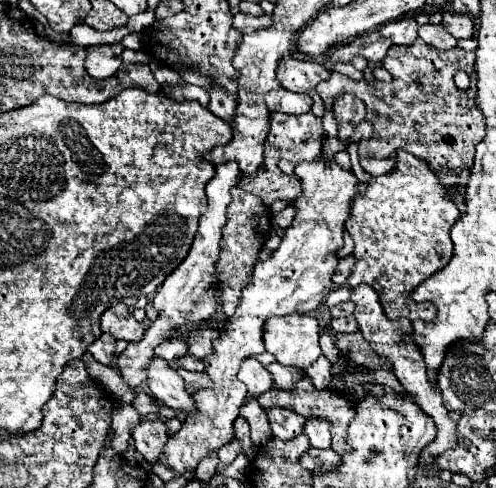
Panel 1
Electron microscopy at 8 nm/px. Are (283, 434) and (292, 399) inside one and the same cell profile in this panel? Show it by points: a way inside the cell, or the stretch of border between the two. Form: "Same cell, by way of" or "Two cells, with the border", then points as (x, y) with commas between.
Two cells, with the border (266, 411), (270, 410), (270, 408), (287, 408), (288, 410), (297, 412), (298, 414), (304, 416), (304, 418), (307, 419)

